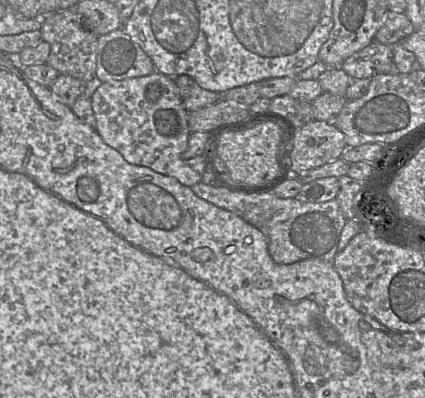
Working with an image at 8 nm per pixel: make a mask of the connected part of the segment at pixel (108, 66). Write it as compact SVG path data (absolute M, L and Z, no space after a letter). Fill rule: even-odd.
M122 27L98 36L96 77L101 82L146 76L154 71L152 60Z

